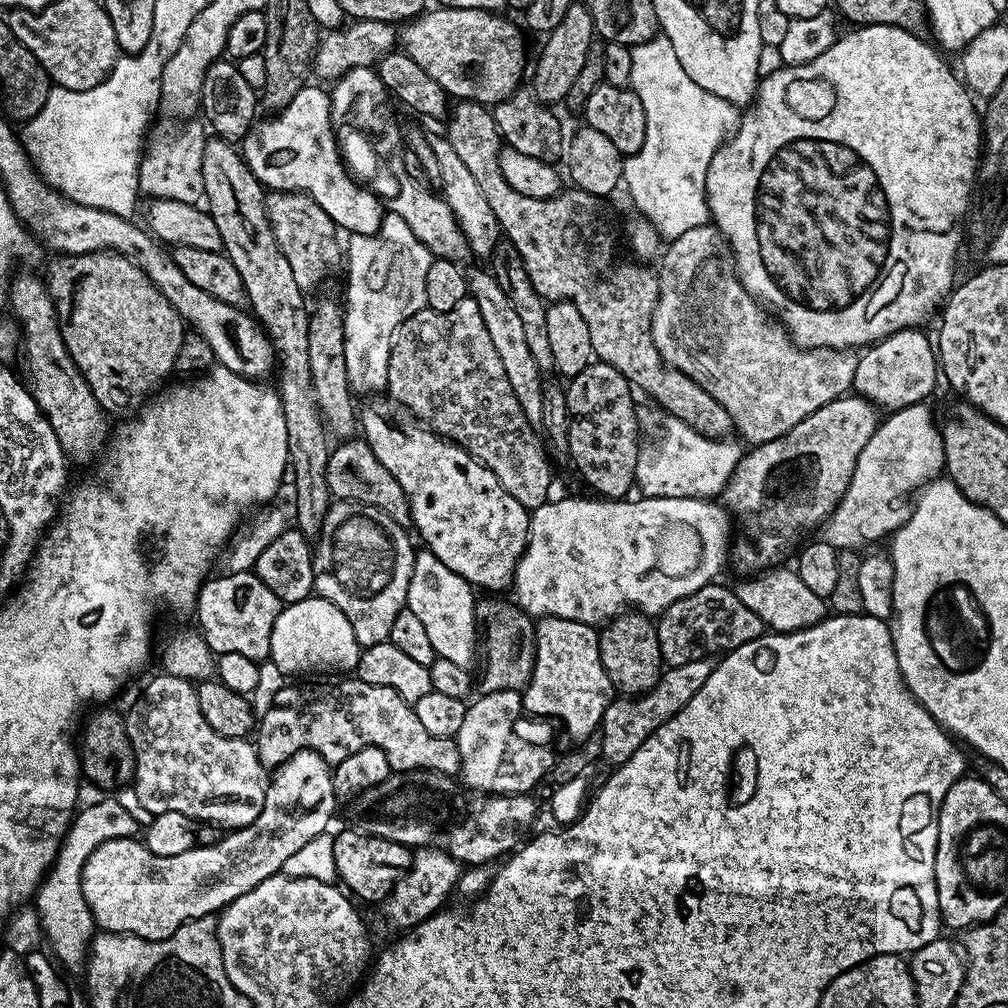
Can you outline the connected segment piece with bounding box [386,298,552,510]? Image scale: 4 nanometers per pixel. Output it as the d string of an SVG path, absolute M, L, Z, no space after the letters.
M465 298L449 312L436 312L425 307L404 321L392 341L386 392L421 425L466 449L475 460L482 461L521 506L531 510L548 503L548 491L552 488L549 453L537 429L528 423L526 414L522 414L522 406L518 398L514 398L514 390L510 390L510 378L506 378L506 370L502 370L502 358L498 358L498 350L494 350L494 342L490 342L489 331L476 300Z

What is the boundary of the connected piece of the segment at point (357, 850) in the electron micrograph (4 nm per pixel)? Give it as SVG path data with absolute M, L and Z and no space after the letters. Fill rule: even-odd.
M359 830L351 831L335 833L334 862L339 883L357 901L383 902L394 891L396 883L408 873L414 855L413 849L408 848L405 844L390 842L386 838L367 836L365 832Z

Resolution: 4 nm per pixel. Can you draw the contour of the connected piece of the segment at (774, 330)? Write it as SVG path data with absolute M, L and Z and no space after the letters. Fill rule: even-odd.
M709 222L702 226L694 226L694 230L686 230L686 234L682 234L677 240L671 241L663 249L659 264L660 297L652 315L652 337L654 338L654 344L658 346L660 357L664 359L665 364L677 368L694 382L698 382L698 386L702 386L702 390L706 390L706 394L718 398L720 405L726 408L730 414L733 429L737 433L741 432L739 435L745 441L748 439L747 443L749 445L765 444L774 438L782 438L787 432L794 430L794 426L798 426L798 422L802 422L802 418L810 418L810 414L814 414L814 410L822 410L822 406L826 406L826 402L834 402L852 388L854 370L858 359L857 353L842 348L802 348L795 344L791 336L788 335L788 329L780 323L779 319L755 296L748 293L736 271L736 259L732 257L732 247L728 244L728 239L716 229L715 224Z

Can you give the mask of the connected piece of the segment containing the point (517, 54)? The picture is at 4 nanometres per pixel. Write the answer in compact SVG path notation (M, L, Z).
M441 6L433 12L425 10L407 21L398 40L402 51L418 62L418 66L422 66L422 70L426 70L426 74L430 74L430 78L434 78L434 82L438 82L449 97L494 106L517 91L524 76L525 33L519 23L516 25L500 15L504 14L481 8Z

